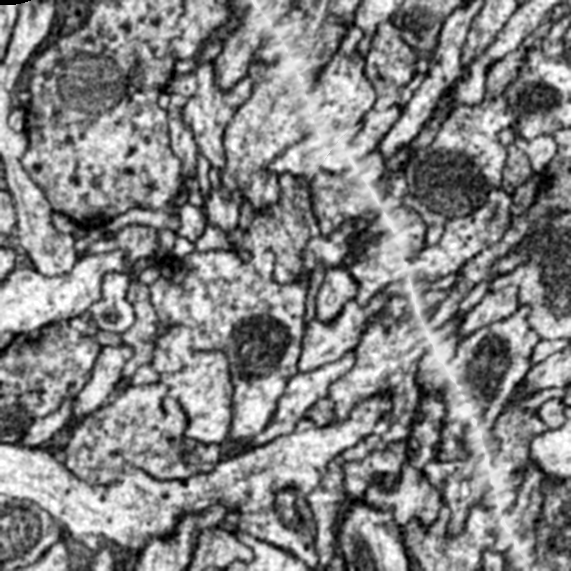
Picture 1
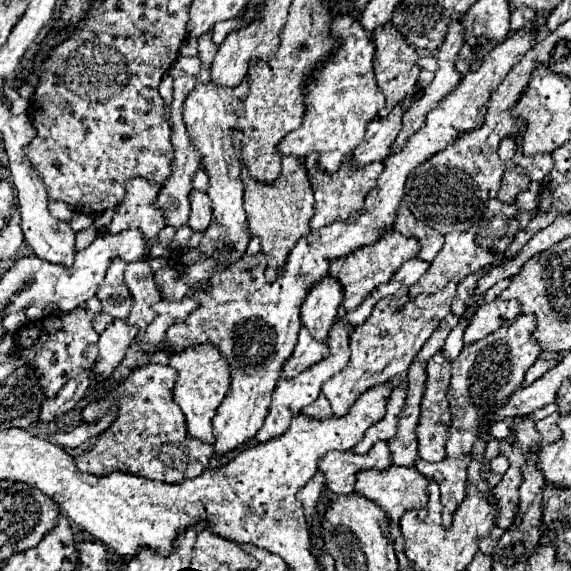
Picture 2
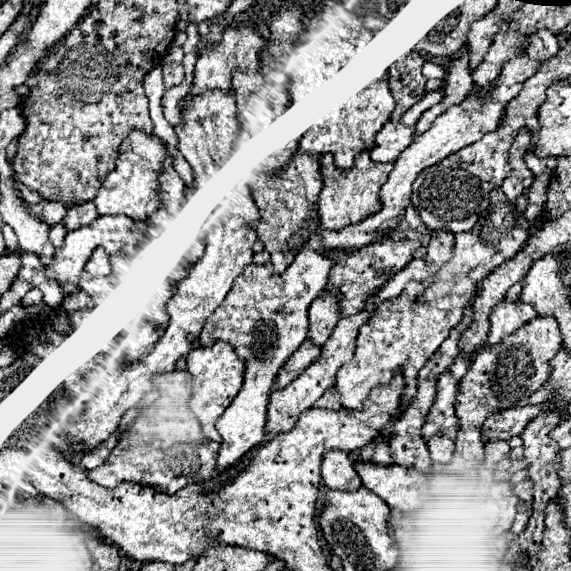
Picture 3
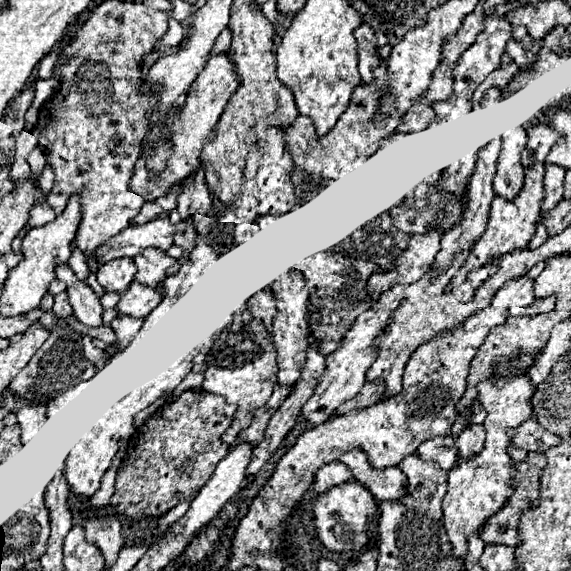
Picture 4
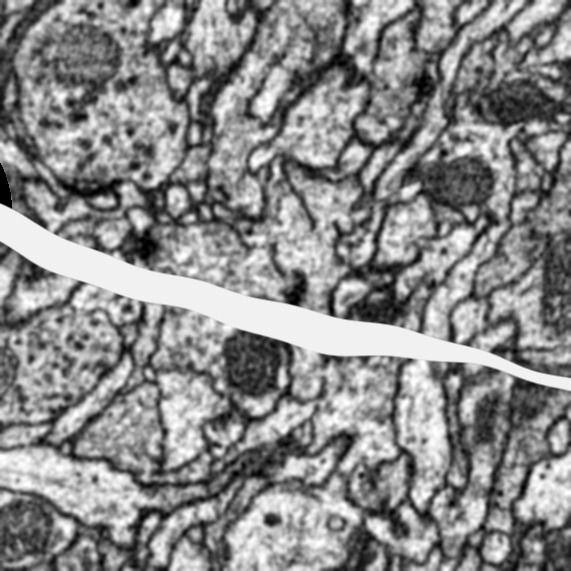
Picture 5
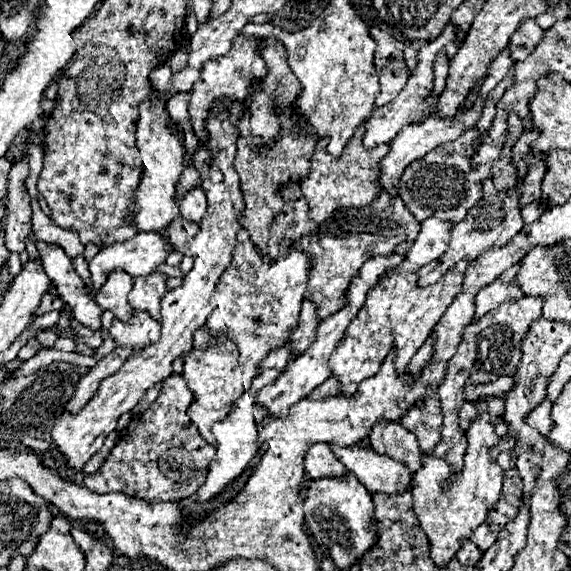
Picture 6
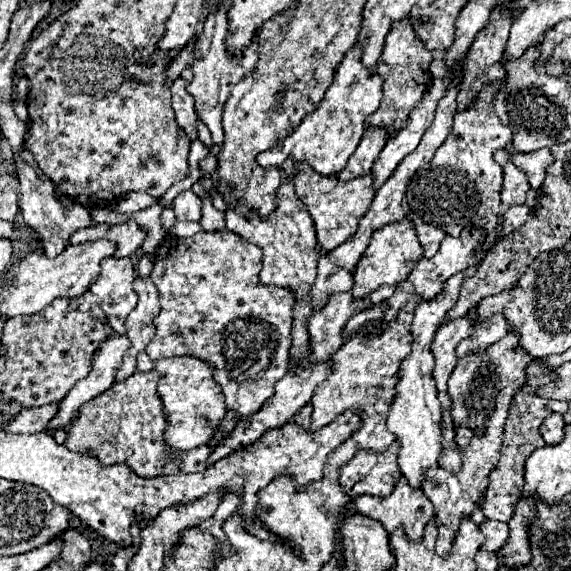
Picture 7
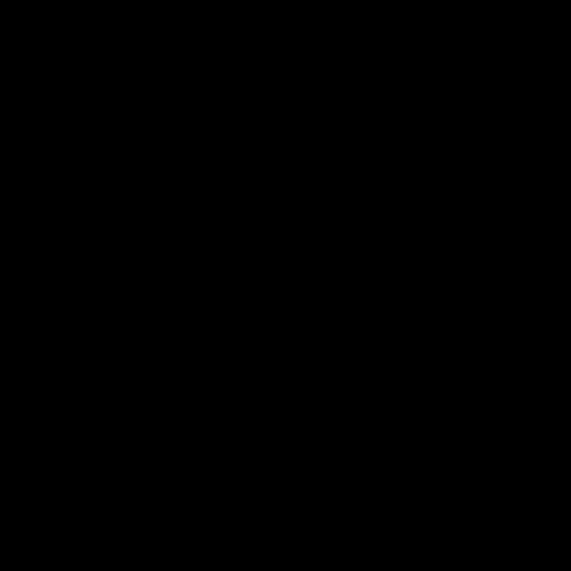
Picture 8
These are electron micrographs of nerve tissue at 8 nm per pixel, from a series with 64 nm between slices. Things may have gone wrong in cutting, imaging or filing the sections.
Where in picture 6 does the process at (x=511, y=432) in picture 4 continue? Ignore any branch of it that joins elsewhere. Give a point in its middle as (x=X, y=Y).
(x=540, y=418)

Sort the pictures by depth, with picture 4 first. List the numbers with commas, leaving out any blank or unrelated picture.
4, 6, 3, 2, 1, 7, 5

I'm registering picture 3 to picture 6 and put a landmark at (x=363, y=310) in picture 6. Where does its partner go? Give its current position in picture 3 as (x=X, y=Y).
(x=373, y=317)

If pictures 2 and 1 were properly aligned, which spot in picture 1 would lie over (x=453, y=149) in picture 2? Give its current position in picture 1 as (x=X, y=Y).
(x=455, y=134)

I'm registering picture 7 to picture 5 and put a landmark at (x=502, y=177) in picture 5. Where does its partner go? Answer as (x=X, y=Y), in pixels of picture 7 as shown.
(x=487, y=195)

